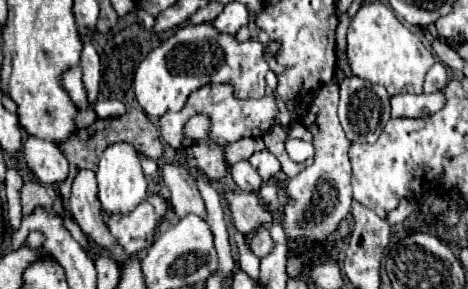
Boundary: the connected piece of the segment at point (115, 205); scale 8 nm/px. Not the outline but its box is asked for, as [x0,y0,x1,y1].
[97,142,147,214]

